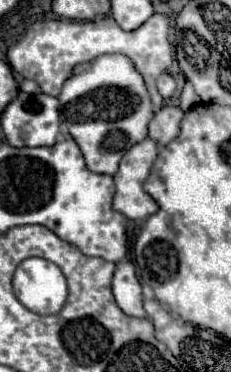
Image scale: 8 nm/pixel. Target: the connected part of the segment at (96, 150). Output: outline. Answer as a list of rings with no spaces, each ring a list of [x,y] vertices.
[[[120,53],[100,55],[88,63],[76,65],[72,77],[64,81],[58,101],[64,125],[78,143],[86,167],[104,175],[114,175],[130,145],[148,137],[148,123],[154,117],[154,105],[140,71],[130,57]]]

